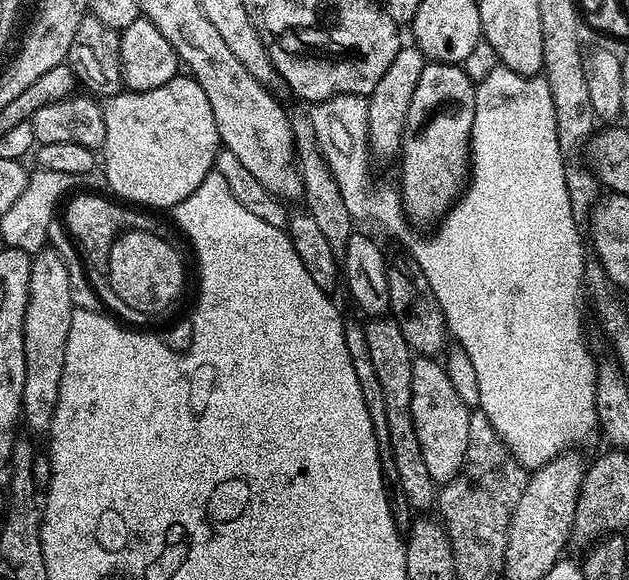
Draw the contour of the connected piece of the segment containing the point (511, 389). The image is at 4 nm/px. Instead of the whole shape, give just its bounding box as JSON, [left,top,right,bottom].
[410,66,598,470]

